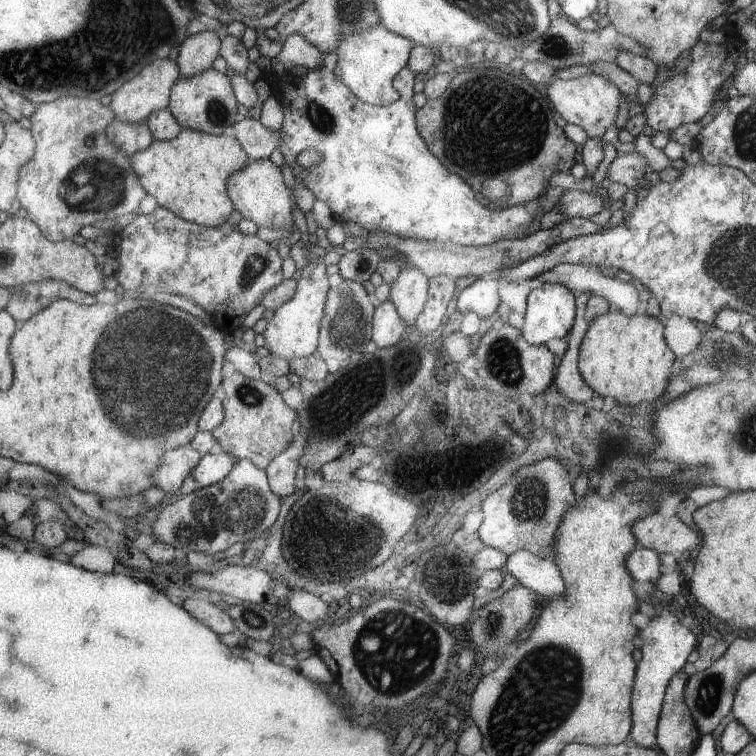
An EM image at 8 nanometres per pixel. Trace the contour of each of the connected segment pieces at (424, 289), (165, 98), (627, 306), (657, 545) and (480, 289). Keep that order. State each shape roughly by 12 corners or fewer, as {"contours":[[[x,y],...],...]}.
{"contours":[[[402,267],[390,285],[391,301],[413,329],[428,299],[428,277]],[[173,55],[149,60],[111,95],[121,123],[168,107],[180,77]],[[557,264],[534,277],[570,292],[600,297],[626,316],[643,307],[630,283],[591,264]],[[657,512],[632,526],[637,545],[679,556],[697,532]],[[485,276],[456,294],[457,309],[493,318],[496,278]]]}

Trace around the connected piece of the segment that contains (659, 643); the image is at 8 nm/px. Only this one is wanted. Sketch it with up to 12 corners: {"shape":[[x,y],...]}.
{"shape":[[653,598],[631,694],[632,732],[656,744],[669,680],[700,638]]}

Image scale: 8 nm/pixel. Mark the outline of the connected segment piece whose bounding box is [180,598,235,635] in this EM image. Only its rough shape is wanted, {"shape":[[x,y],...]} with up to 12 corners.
{"shape":[[205,600],[180,605],[215,634],[235,630],[232,618]]}

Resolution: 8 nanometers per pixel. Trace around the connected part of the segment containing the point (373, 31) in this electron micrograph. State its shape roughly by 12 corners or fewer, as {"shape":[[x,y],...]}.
{"shape":[[381,25],[343,36],[335,76],[361,101],[390,104],[409,40]]}

